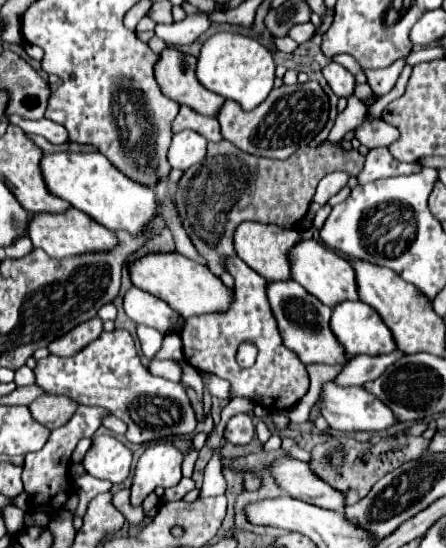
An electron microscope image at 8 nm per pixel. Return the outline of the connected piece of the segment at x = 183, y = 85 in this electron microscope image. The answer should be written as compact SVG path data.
M176 49L162 51L154 71L160 91L172 101L190 107L200 115L216 117L226 99L200 85L194 75L194 65L196 57L192 55L180 53Z

